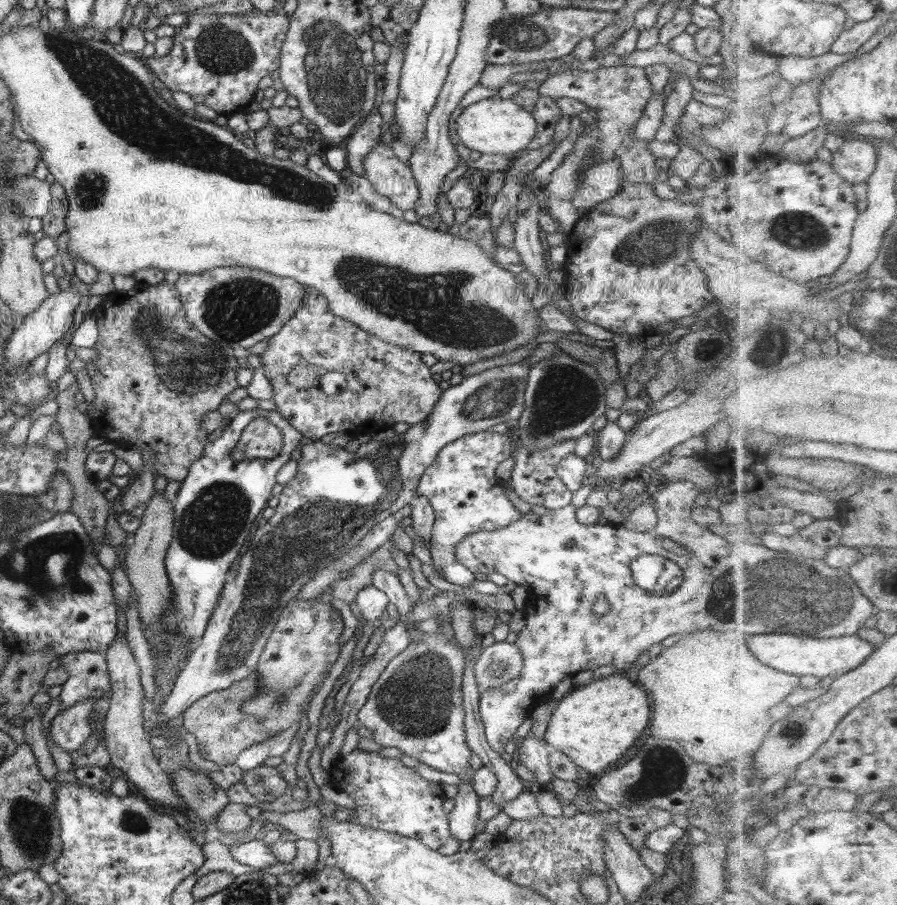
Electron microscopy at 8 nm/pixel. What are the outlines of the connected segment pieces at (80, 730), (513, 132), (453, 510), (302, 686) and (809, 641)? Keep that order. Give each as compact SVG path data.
M90 699L73 704L72 708L60 711L50 722L48 732L56 746L64 752L78 750L93 733L91 714L95 704Z
M498 95L488 100L480 100L467 106L456 118L456 134L464 147L483 154L517 154L528 148L534 138L536 121L531 112L524 110L512 99L504 100Z
M488 430L464 435L441 448L436 460L420 477L415 496L428 498L435 516L429 548L432 562L436 574L452 584L468 587L479 578L458 562L456 545L466 536L508 527L522 517L501 489L505 483L494 474L498 464L510 458L512 451L508 434Z
M320 598L293 599L278 616L276 626L264 646L262 654L258 659L257 673L259 674L258 694L250 700L244 701L241 710L245 714L253 714L261 718L262 732L273 736L277 732L288 730L295 722L300 721L301 712L307 712L309 702L313 697L312 690L316 684L323 682L332 664L340 656L341 646L338 639L344 630L344 620L340 612L337 613L330 603L322 603Z
M758 634L752 635L748 638L748 646L750 651L756 652L756 656L760 656L760 660L764 664L772 665L774 668L778 668L784 672L790 672L798 676L819 676L820 678L826 678L826 676L833 675L836 677L846 674L847 672L854 671L862 663L866 662L868 658L876 652L877 648L874 643L861 638L859 635L855 636L842 636L836 638L818 638L808 636L797 635L778 635L778 634Z

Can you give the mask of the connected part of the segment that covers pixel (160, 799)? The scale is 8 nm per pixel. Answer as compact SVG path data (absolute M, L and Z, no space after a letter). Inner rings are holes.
M116 638L114 644L104 650L103 655L107 662L109 672L110 707L106 712L103 725L103 738L106 750L109 752L112 766L120 769L126 778L136 786L142 797L150 802L168 808L181 808L183 800L175 791L172 778L164 772L160 762L152 750L150 734L144 730L142 719L142 699L145 698L142 682L140 681L140 666L128 646L125 638Z

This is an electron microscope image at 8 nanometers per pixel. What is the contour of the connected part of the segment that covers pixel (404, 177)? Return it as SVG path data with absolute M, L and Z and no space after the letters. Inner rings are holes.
M382 142L364 157L362 164L367 178L376 192L387 196L400 210L414 210L419 201L419 190L410 164L403 164L392 148Z

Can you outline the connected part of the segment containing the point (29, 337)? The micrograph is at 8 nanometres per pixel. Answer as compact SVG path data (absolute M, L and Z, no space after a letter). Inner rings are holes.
M75 289L60 290L59 294L52 294L42 301L34 312L26 314L5 344L4 358L7 372L15 372L19 366L29 366L37 356L47 353L54 344L61 340L73 326L73 312L78 308L81 298L82 296Z

